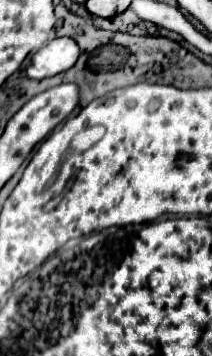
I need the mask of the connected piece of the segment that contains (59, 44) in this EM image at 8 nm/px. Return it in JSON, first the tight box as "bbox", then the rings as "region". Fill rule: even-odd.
{"bbox":[28,38,80,80],"region":[[[54,38],[50,44],[40,48],[34,54],[34,62],[28,66],[28,78],[42,80],[66,72],[76,64],[80,56],[80,48],[72,38]]]}

